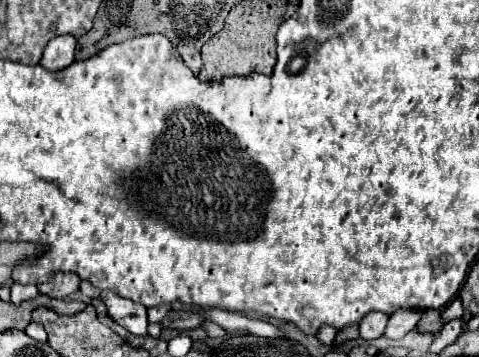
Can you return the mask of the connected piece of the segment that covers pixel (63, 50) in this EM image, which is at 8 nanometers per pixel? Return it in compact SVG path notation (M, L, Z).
M70 34L56 36L54 40L50 40L46 44L40 64L46 70L52 70L52 72L70 66L74 62L74 46L76 46L76 38L74 36L70 36Z

